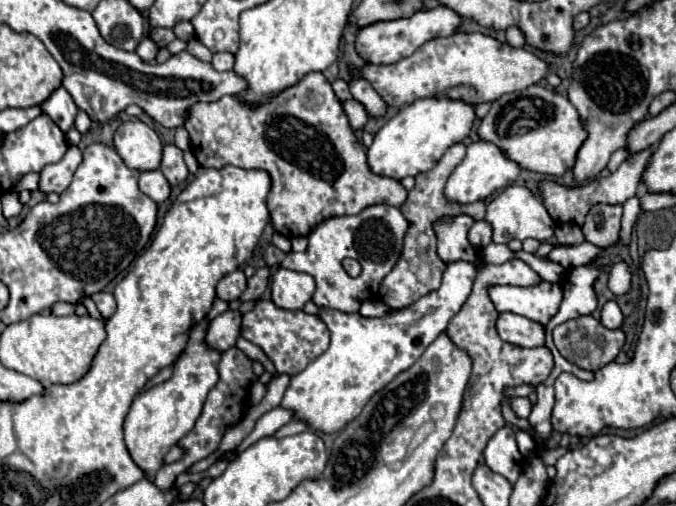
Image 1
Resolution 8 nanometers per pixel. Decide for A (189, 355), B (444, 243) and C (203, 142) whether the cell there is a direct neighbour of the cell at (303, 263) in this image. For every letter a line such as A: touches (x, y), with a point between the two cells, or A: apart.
A: apart
B: apart
C: touches (354, 214)

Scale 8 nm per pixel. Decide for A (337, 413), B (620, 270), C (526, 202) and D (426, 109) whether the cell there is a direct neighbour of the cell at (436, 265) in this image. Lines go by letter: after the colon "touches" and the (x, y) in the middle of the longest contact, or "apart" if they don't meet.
A: touches (424, 295)
B: apart
C: touches (485, 210)
D: touches (438, 159)

